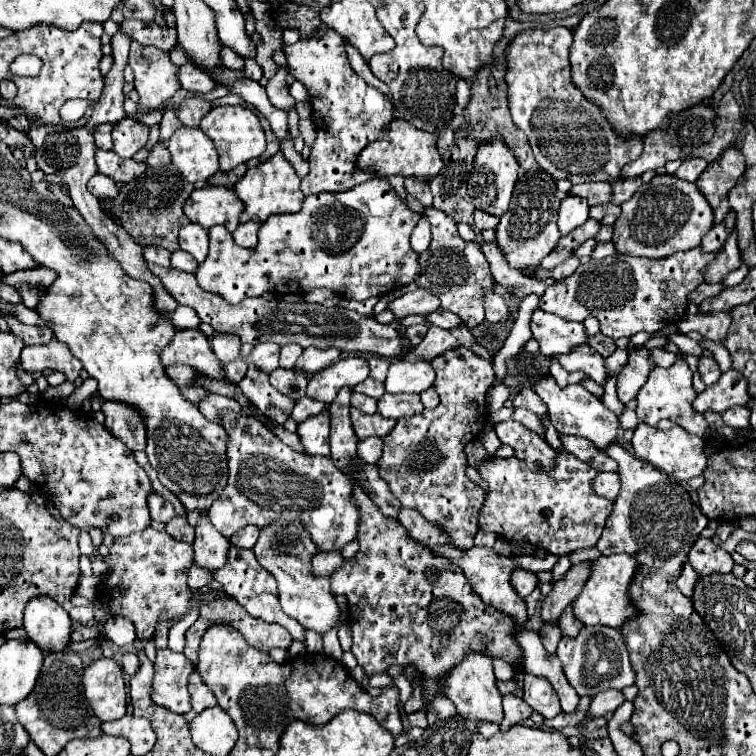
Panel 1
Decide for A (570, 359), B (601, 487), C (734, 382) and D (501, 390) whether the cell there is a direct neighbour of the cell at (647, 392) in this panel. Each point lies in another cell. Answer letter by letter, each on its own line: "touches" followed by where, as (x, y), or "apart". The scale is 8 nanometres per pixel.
A: apart
B: apart
C: touches (693, 407)
D: apart

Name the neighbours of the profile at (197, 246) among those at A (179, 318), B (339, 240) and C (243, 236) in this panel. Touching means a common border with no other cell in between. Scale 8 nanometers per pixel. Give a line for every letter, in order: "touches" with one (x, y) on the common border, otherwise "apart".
A: apart
B: touches (208, 247)
C: apart

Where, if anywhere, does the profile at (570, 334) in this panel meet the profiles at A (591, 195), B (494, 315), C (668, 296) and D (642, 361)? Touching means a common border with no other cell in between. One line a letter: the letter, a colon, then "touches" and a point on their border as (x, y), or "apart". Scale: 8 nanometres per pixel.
A: apart
B: apart
C: touches (559, 316)
D: apart

